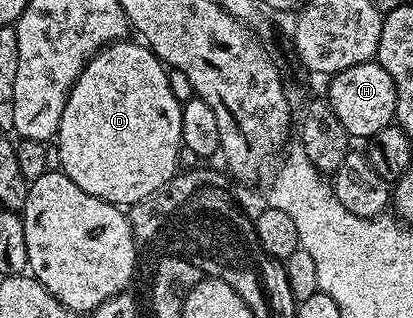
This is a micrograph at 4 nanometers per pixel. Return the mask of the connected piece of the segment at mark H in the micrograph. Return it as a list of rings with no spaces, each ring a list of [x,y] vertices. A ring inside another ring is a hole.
[[[375,61],[351,65],[351,69],[343,69],[328,80],[327,98],[331,109],[335,109],[335,117],[339,117],[343,129],[354,140],[372,140],[385,127],[394,122],[397,114],[397,94],[395,81],[391,81],[391,73],[383,69]]]

